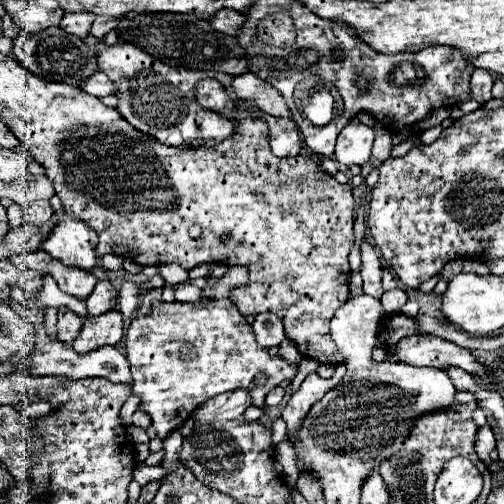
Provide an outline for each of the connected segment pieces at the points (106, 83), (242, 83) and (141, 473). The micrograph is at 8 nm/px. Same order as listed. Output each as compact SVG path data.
M96 72L88 82L82 84L82 90L86 90L92 96L104 98L104 96L114 92L114 84L112 84L112 80L104 72Z
M244 72L240 76L234 76L230 88L234 90L234 94L240 100L244 100L248 106L258 108L260 112L266 112L272 116L284 116L284 118L290 116L280 92L274 86L270 86L268 82L260 80L252 72Z
M138 464L134 468L134 480L140 486L146 486L150 480L162 480L162 476L164 476L164 470L160 466L144 466L144 464Z

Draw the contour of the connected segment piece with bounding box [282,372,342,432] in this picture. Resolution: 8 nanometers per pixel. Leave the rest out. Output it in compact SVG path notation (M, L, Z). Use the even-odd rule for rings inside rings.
M310 372L310 374L304 378L302 386L300 386L296 392L292 392L292 396L288 398L288 402L286 402L284 410L282 410L282 418L284 418L284 422L288 424L288 430L290 430L290 432L298 430L298 428L300 428L300 422L302 422L304 416L308 414L310 406L312 406L314 402L318 402L330 388L334 388L336 384L340 384L340 380L342 380L342 378L324 380L324 378L320 378L316 372Z

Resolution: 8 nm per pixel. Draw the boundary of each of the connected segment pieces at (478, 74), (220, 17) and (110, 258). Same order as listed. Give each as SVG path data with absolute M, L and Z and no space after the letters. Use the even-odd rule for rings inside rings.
M476 68L474 74L472 74L472 80L470 80L472 98L474 98L476 102L480 102L480 104L488 102L488 100L492 98L492 94L490 94L492 84L494 84L494 80L492 80L490 72L488 72L488 70L480 70L480 68Z
M228 8L218 10L218 14L208 18L208 20L212 22L214 30L220 30L220 32L224 32L228 36L234 36L242 28L242 24L244 24L244 16L238 14L236 10L228 10Z
M104 254L102 258L100 258L100 266L104 268L104 270L120 270L122 268L122 258L120 256L116 256L116 254Z

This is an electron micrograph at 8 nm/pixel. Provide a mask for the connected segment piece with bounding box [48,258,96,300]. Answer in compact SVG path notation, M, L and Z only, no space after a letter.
M52 258L48 262L50 276L58 282L60 290L66 294L72 294L80 300L86 300L96 284L96 276L88 270L76 270L74 266L64 266L60 260Z

